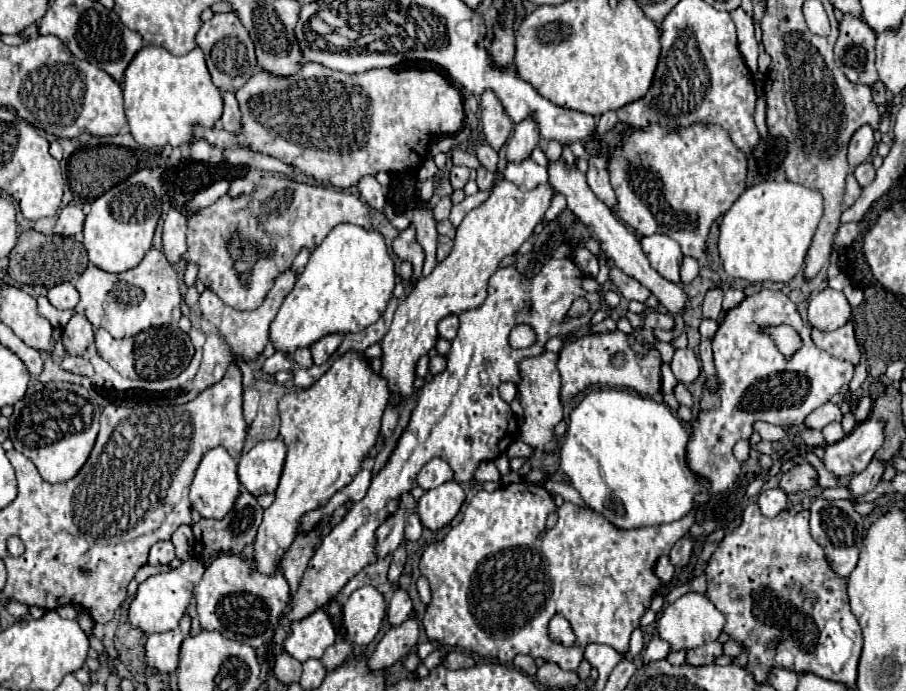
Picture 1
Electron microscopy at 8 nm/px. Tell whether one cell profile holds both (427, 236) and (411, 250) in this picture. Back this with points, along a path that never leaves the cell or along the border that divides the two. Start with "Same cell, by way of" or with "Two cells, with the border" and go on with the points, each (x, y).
Two cells, with the border (412, 224), (416, 231), (417, 241), (421, 244), (421, 247), (425, 252), (422, 276)

